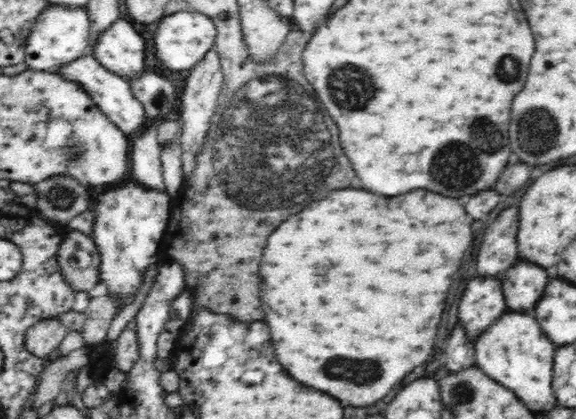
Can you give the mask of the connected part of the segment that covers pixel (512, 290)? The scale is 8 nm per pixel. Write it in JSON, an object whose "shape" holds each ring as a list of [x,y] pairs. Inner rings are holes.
{"shape":[[[517,261],[507,273],[501,275],[505,299],[511,311],[529,311],[537,305],[549,277],[539,265]]]}

